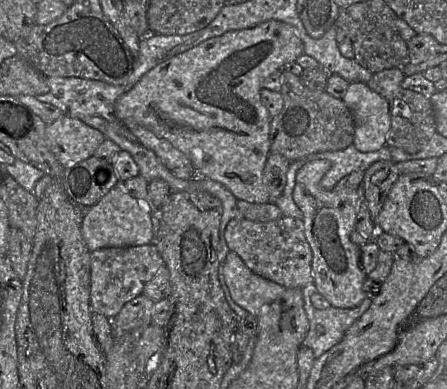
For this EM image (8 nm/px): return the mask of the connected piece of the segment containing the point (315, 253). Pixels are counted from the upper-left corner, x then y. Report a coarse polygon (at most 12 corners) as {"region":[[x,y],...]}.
{"region":[[328,160],[304,164],[303,213],[313,283],[334,308],[366,298],[351,242],[361,188],[324,190]]}

